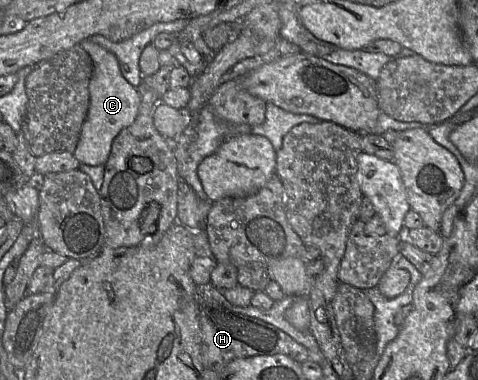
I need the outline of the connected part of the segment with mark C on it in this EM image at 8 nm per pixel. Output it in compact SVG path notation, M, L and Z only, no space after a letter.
M89 38L81 41L80 44L92 58L94 68L89 82L90 105L74 156L79 163L105 166L114 138L123 128L135 121L139 112L141 97L138 90L122 75L115 54L92 42Z

